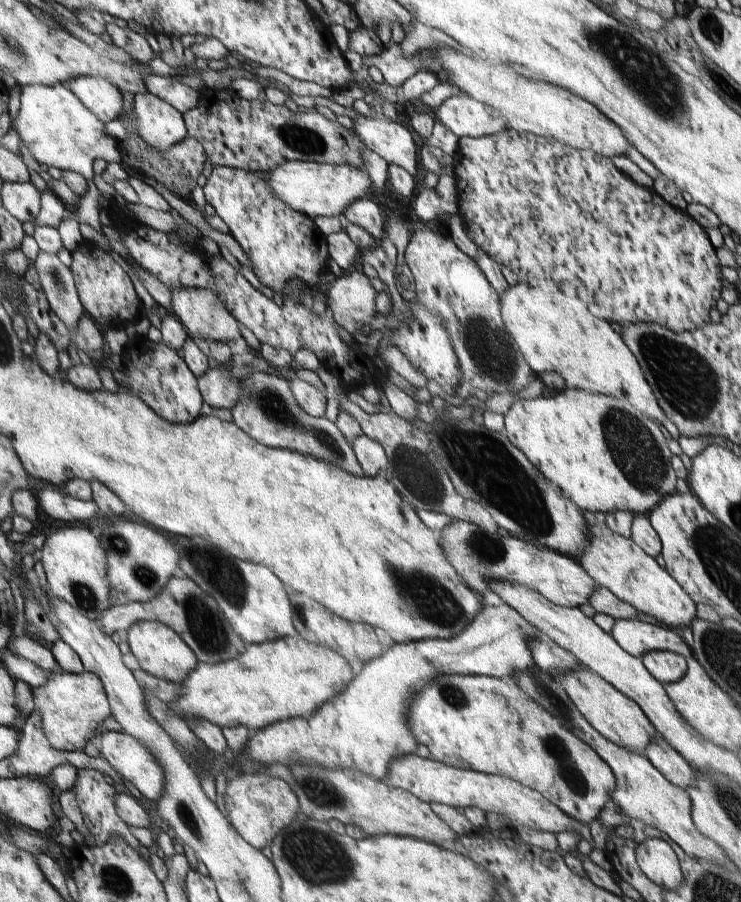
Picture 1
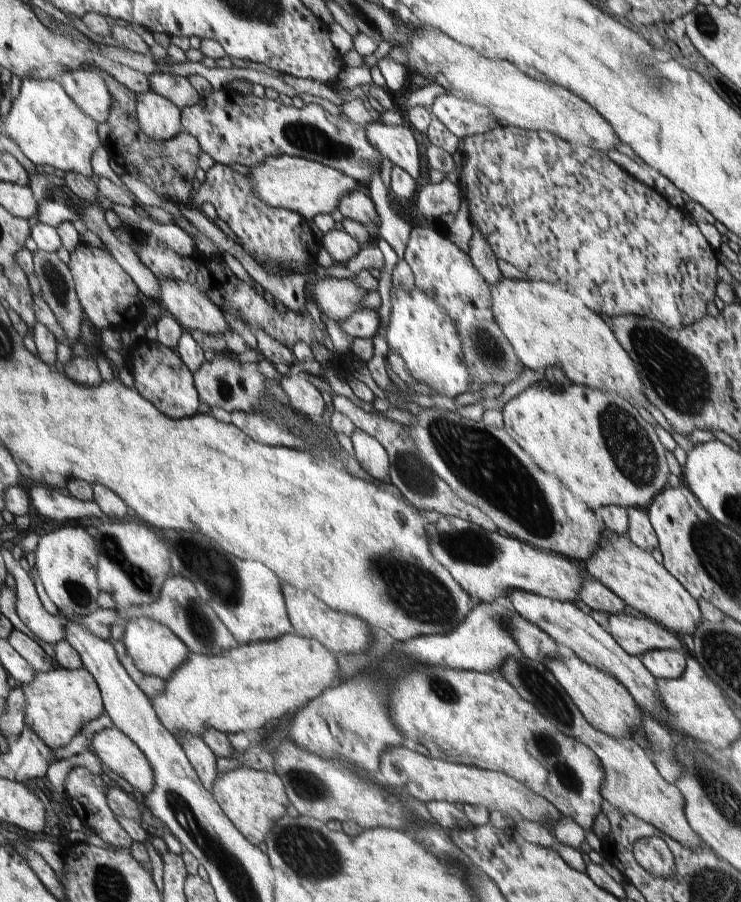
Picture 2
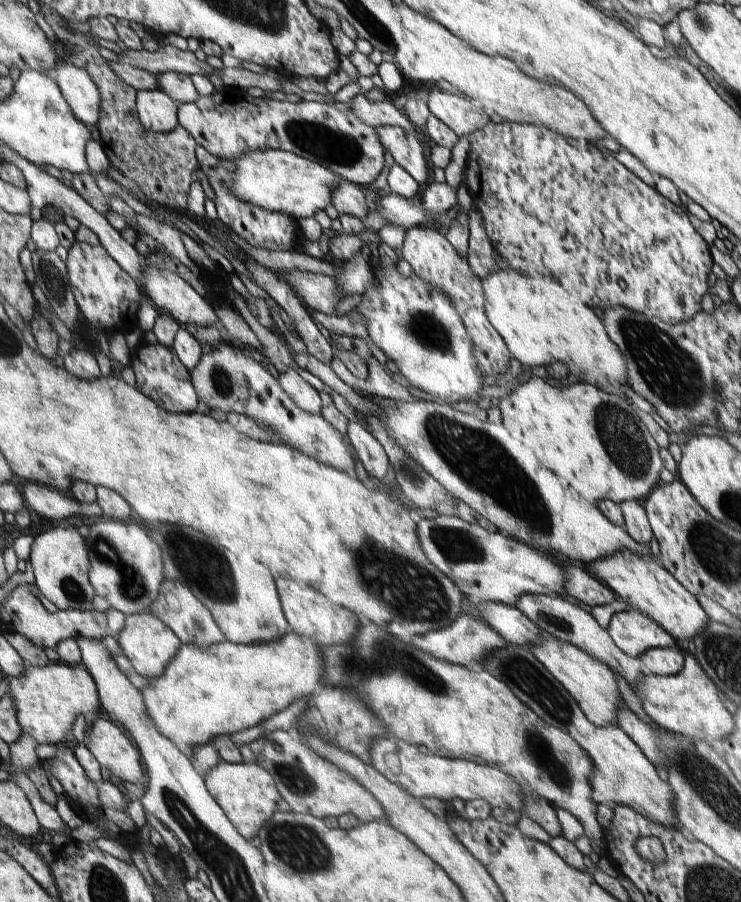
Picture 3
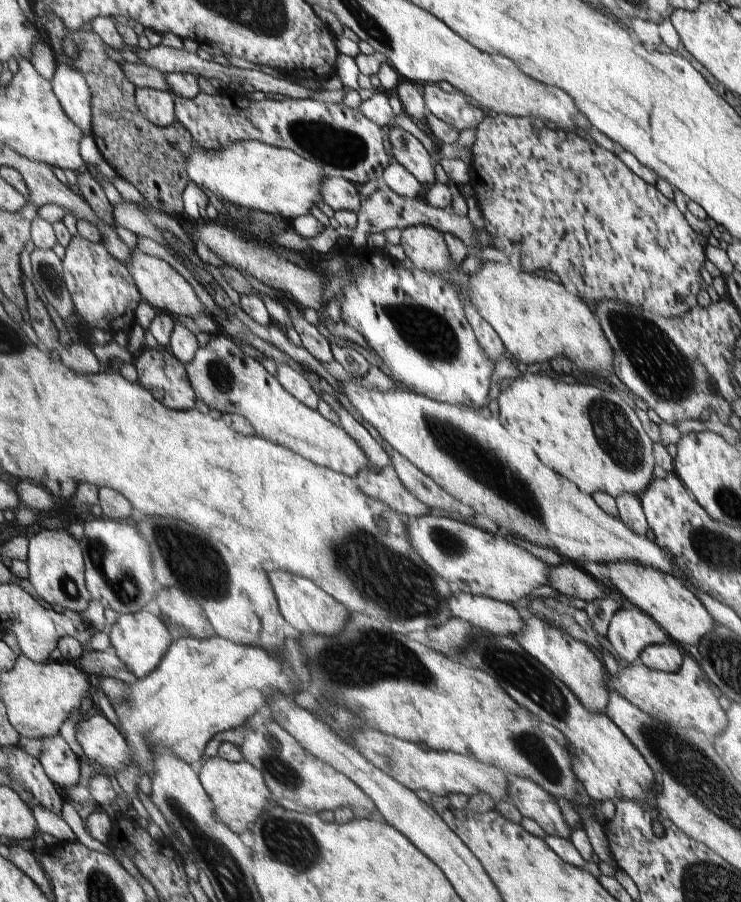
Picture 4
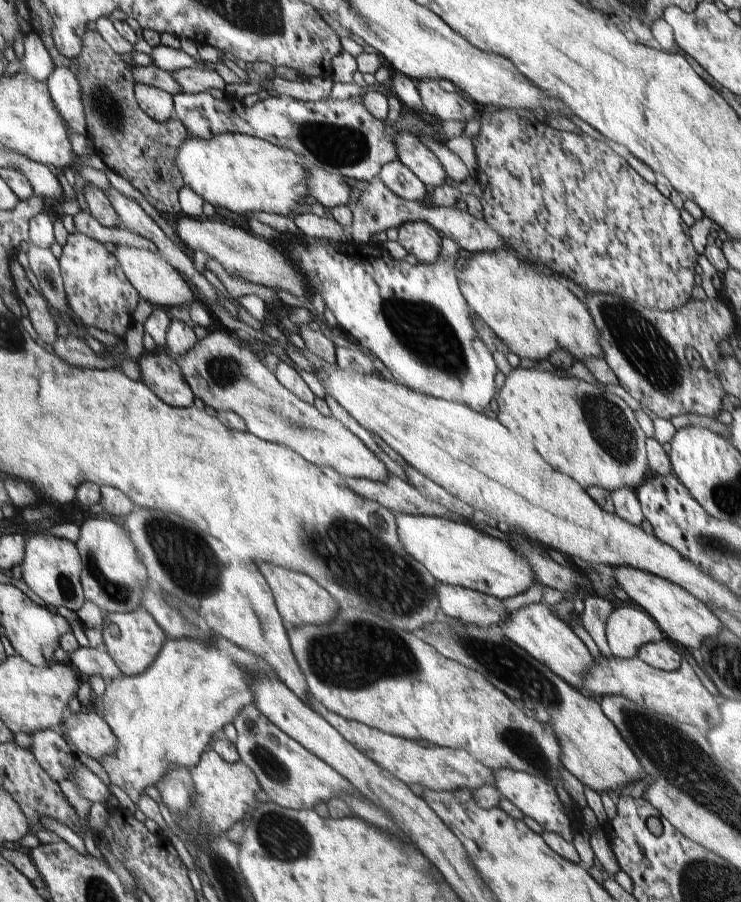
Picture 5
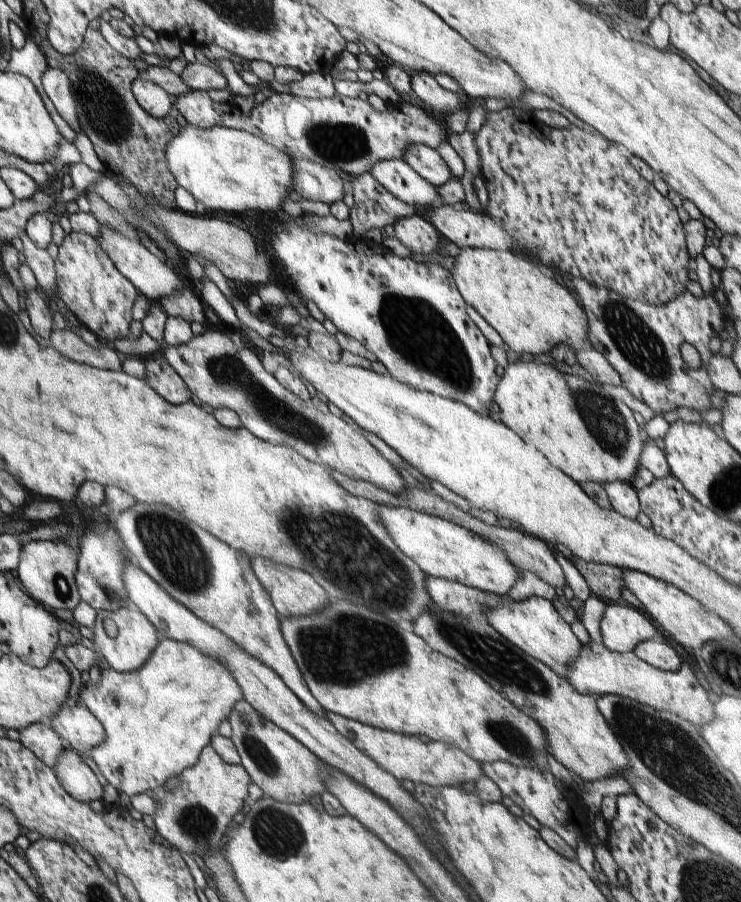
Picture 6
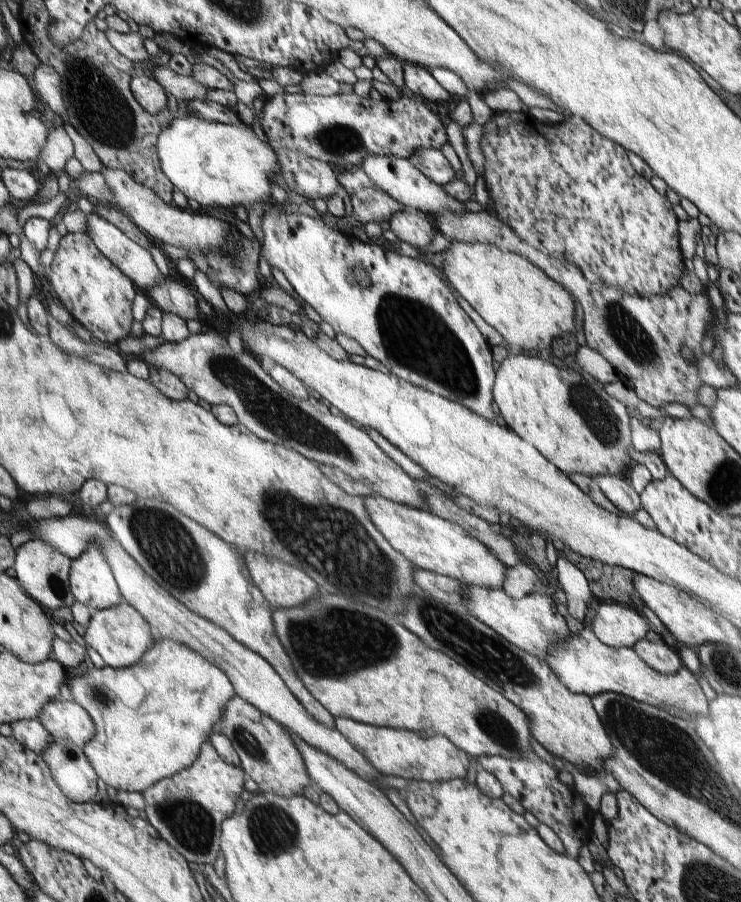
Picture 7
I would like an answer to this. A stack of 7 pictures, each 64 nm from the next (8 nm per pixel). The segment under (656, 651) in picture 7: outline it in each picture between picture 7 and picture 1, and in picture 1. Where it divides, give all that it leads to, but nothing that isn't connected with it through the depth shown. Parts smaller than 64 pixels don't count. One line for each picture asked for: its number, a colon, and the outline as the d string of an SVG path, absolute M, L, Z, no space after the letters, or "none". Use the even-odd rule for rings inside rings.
1: M647 652L641 658L645 670L661 684L671 684L683 678L687 670L687 658L673 652Z
2: M651 650L641 656L643 666L655 680L675 680L685 670L687 652L673 652L673 650Z
3: M653 648L639 656L645 672L655 676L675 676L683 668L681 648Z
4: M667 640L663 644L653 644L653 646L645 646L637 658L637 662L641 662L643 666L657 670L657 672L675 672L681 668L683 664L683 656L677 652L677 648L673 646L673 640Z
5: M669 638L643 644L637 650L637 658L641 658L645 664L649 664L657 670L663 670L663 672L673 672L681 666L681 658L675 652L675 644Z
6: M643 640L635 646L633 650L643 662L649 666L655 666L663 672L675 672L681 668L681 660L677 652L663 640L663 642L653 642L653 640Z

